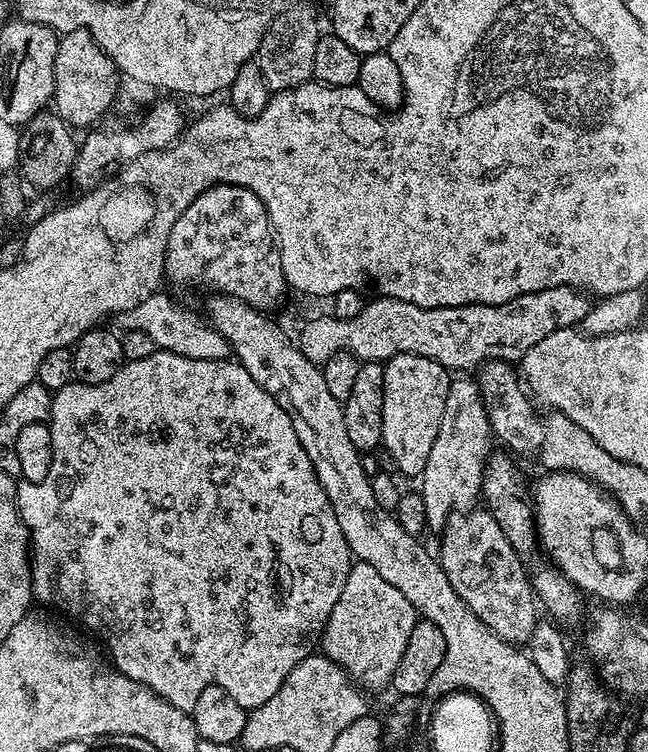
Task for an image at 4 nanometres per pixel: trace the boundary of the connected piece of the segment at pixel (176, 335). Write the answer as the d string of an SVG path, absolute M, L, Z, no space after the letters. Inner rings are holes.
M158 291L150 298L146 298L146 302L118 313L114 317L114 324L117 324L115 327L121 333L141 332L146 334L146 338L151 338L159 351L182 354L186 358L227 360L232 356L232 348L225 336L218 334L215 328L201 317L200 321L194 313L187 312L182 305L175 304L174 301L164 295L163 291Z

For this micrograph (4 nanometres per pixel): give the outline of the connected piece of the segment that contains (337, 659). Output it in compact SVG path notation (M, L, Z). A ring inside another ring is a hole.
M356 562L348 571L346 586L342 586L342 594L319 633L319 651L343 668L361 689L387 689L417 622L416 608L406 602L402 590L394 590L374 566Z

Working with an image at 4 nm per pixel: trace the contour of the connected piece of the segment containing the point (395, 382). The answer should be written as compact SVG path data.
M398 353L383 361L383 366L382 448L393 456L401 473L416 478L427 466L434 440L438 438L453 377L449 369L418 354Z

